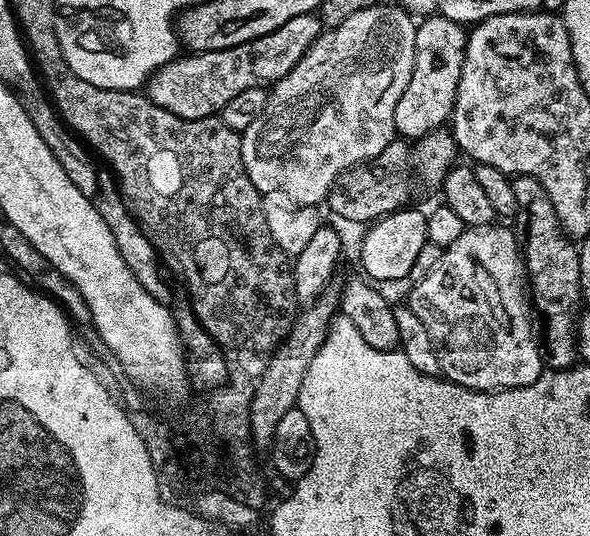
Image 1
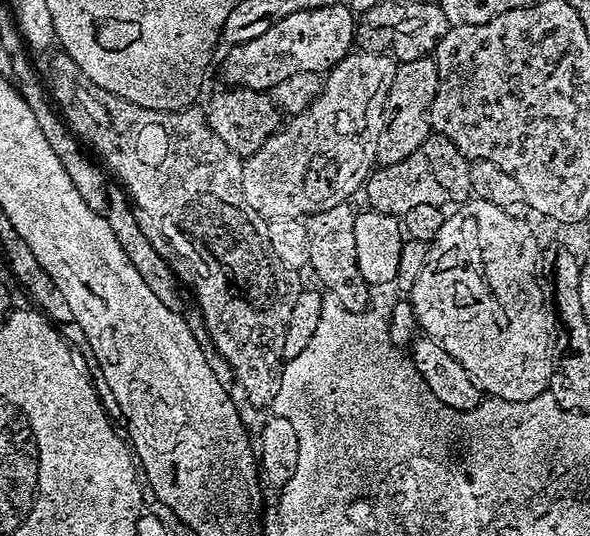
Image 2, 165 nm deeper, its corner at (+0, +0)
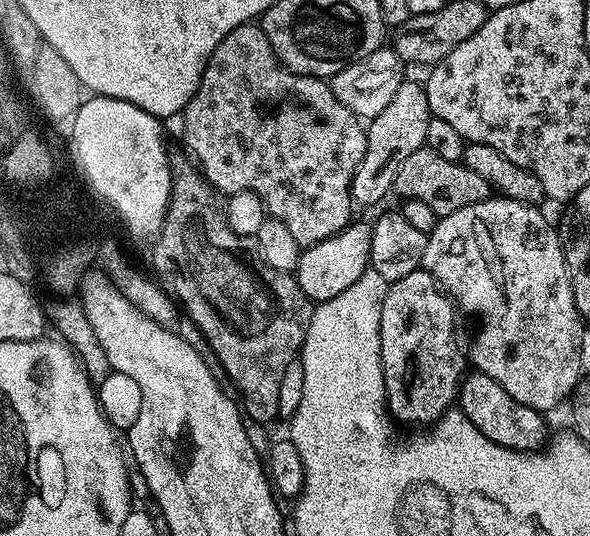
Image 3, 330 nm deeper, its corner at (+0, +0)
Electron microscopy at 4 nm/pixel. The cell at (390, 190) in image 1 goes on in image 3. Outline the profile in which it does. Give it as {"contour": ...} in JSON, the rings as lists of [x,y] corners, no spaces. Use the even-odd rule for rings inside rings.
{"contour":[[[427,146],[414,150],[402,166],[398,166],[395,195],[400,195],[404,200],[417,200],[426,202],[430,210],[436,212],[437,217],[454,214],[454,210],[462,210],[462,206],[477,204],[489,199],[490,189],[484,179],[478,178],[474,170],[470,170],[462,162],[442,158],[442,154],[434,154]]]}

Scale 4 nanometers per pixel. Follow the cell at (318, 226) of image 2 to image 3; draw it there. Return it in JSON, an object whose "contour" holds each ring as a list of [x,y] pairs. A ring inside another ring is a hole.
{"contour":[[[249,22],[238,26],[234,30],[230,30],[230,34],[226,34],[226,38],[222,38],[222,42],[218,42],[214,54],[210,54],[208,65],[200,75],[200,85],[194,94],[194,98],[190,98],[190,102],[184,108],[183,120],[184,144],[192,151],[193,158],[191,157],[191,159],[198,165],[204,179],[216,189],[217,193],[252,192],[261,197],[267,215],[271,219],[282,222],[282,226],[286,226],[286,230],[290,230],[290,234],[294,234],[294,238],[302,246],[317,244],[326,238],[337,236],[344,228],[353,223],[352,179],[356,173],[358,162],[362,162],[362,158],[366,154],[368,133],[365,125],[359,116],[354,115],[350,110],[346,110],[346,106],[342,106],[342,102],[338,102],[338,98],[334,98],[332,85],[327,79],[319,76],[298,76],[284,67],[280,59],[274,54],[264,29],[259,23]]]}

